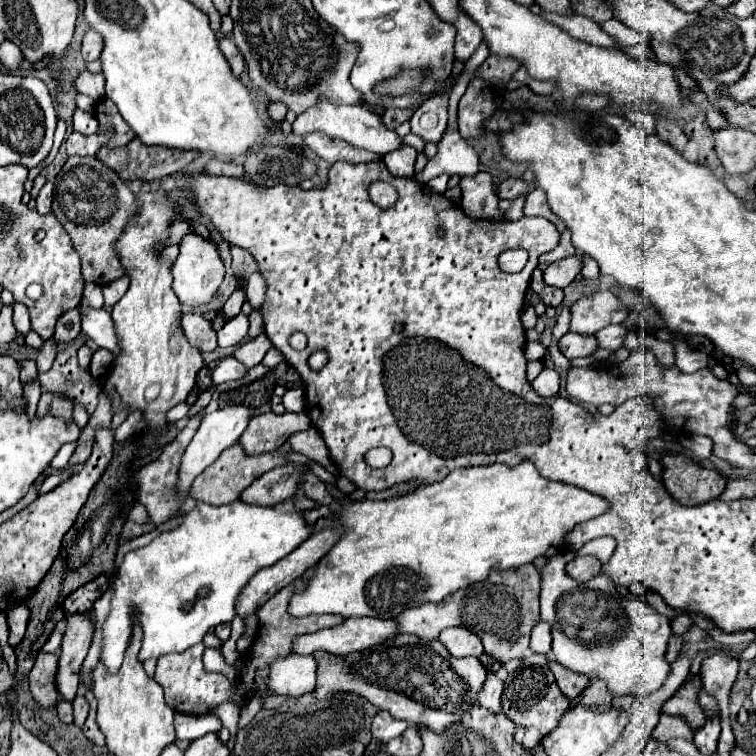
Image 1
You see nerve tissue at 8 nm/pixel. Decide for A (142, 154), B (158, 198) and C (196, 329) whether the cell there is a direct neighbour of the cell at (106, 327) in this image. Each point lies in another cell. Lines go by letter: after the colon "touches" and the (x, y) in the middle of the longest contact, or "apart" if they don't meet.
A: apart
B: touches (115, 333)
C: apart

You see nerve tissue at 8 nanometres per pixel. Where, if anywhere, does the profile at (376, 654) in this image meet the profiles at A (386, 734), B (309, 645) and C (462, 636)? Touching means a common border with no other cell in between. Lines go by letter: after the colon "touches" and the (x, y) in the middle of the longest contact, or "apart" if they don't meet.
A: touches (395, 716)
B: touches (353, 652)
C: touches (451, 654)

